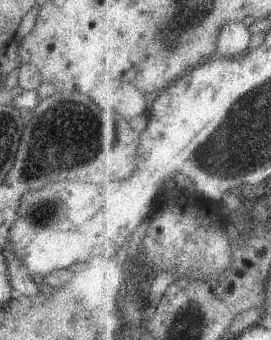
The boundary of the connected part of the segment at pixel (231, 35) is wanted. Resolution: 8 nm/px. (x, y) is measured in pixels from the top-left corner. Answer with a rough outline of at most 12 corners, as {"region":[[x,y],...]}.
{"region":[[249,22],[223,26],[217,56],[235,58],[249,51]]}

